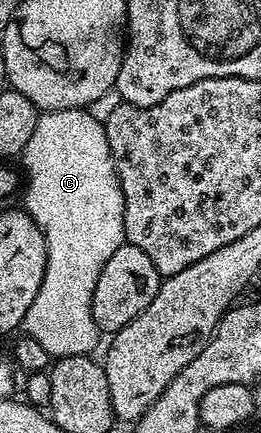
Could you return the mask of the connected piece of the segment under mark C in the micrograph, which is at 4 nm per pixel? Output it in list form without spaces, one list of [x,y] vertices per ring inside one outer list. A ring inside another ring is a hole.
[[[83,108],[42,111],[35,122],[35,131],[19,157],[25,163],[23,192],[25,188],[24,211],[37,223],[45,239],[47,266],[39,294],[31,302],[23,325],[24,335],[42,342],[51,343],[54,357],[88,356],[94,350],[99,329],[91,314],[91,298],[95,294],[95,282],[107,266],[107,258],[119,250],[125,239],[125,199],[119,186],[117,171],[113,165],[111,146],[107,146],[104,123],[92,116],[92,111]]]

